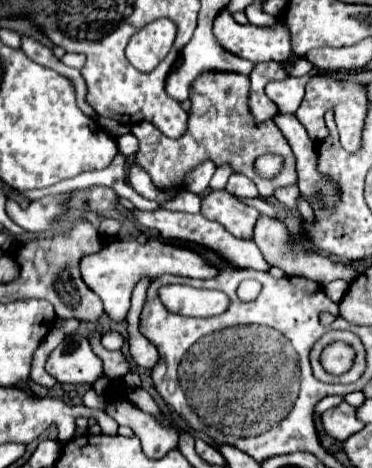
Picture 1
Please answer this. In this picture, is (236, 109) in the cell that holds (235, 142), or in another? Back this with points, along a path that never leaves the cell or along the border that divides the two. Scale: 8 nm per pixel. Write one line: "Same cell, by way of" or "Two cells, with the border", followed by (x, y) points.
Same cell, by way of (236, 126)

